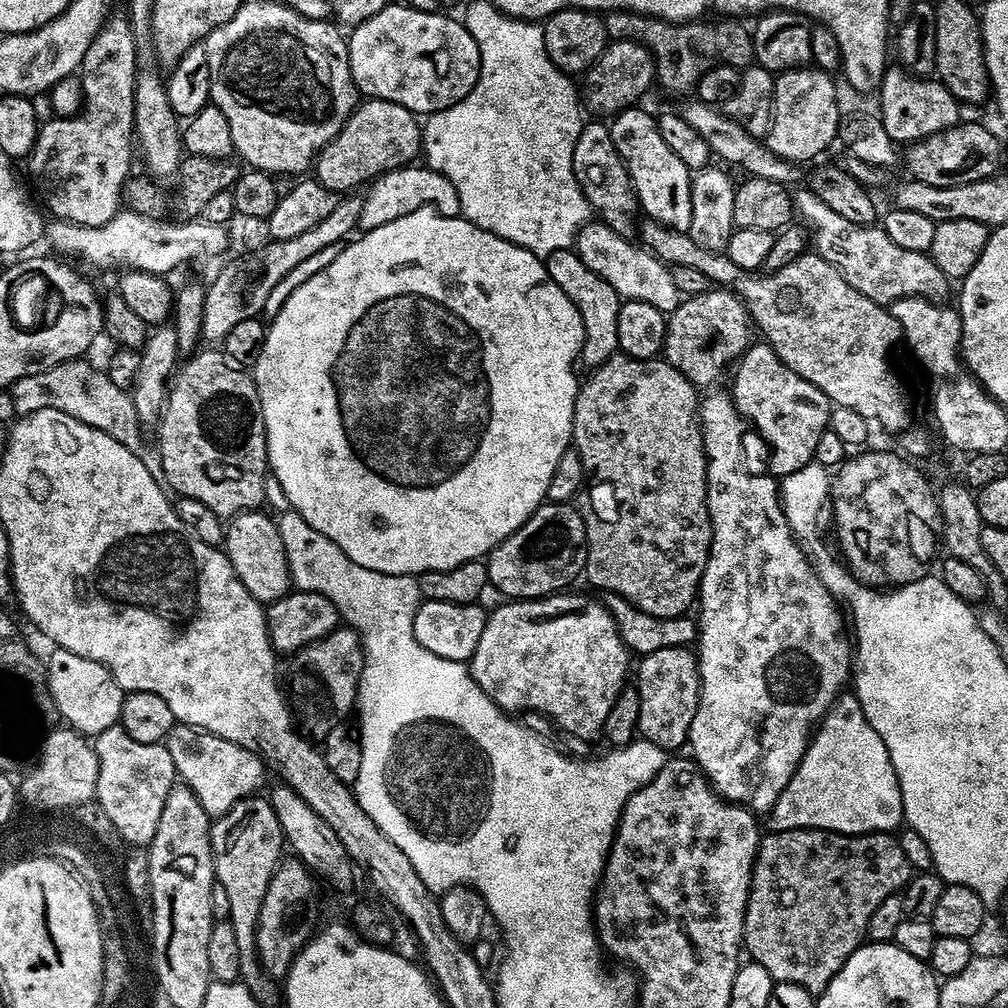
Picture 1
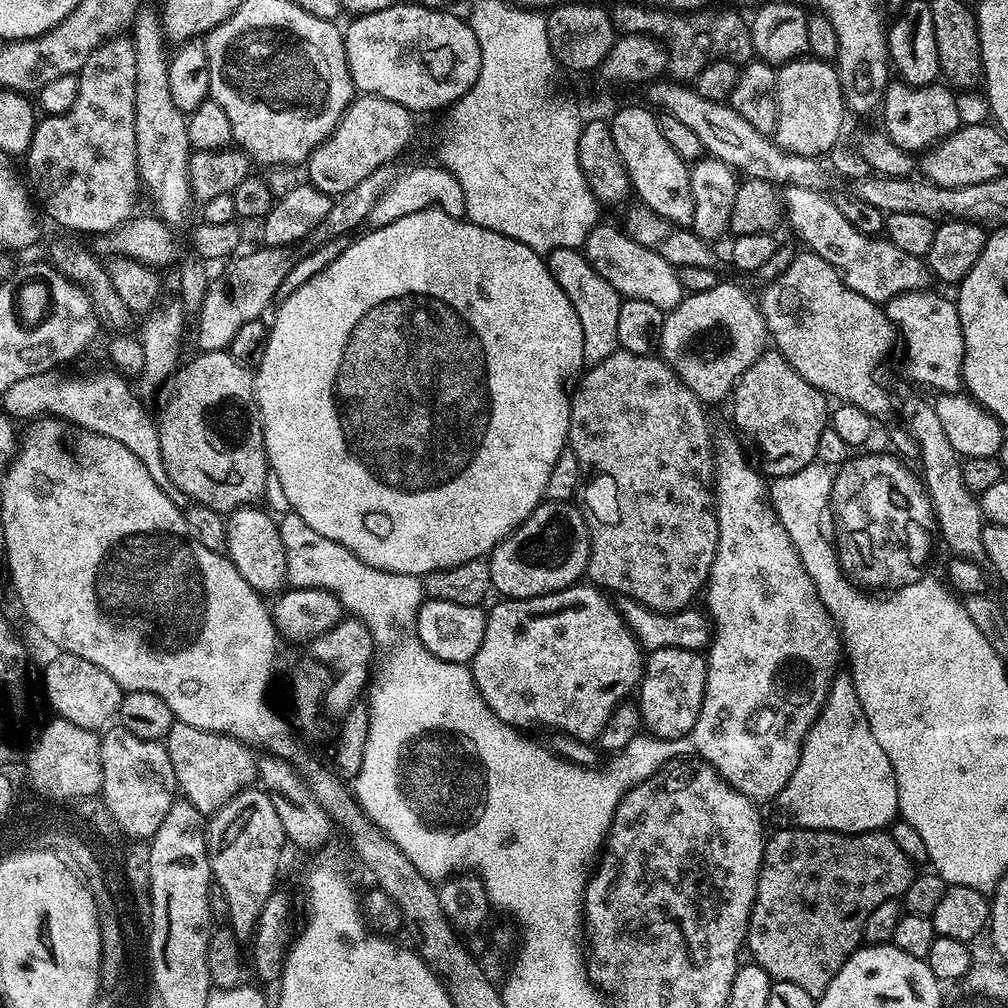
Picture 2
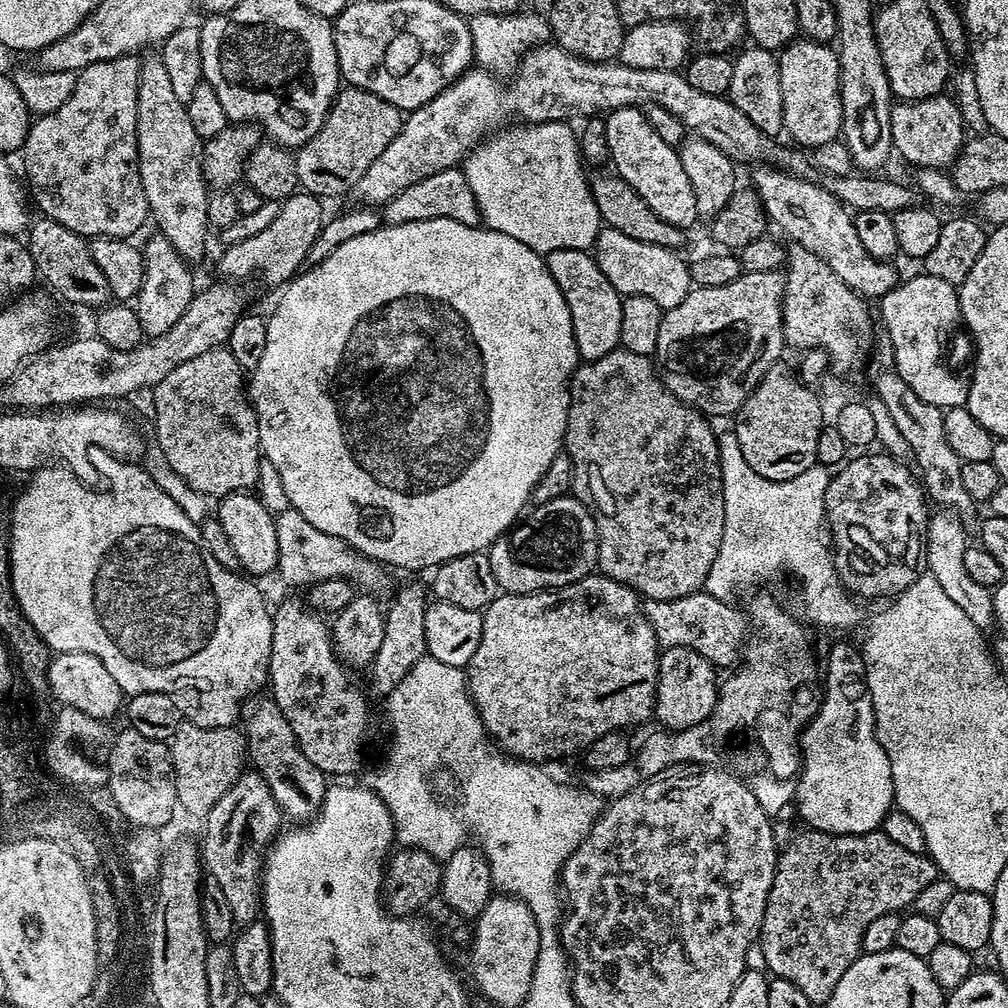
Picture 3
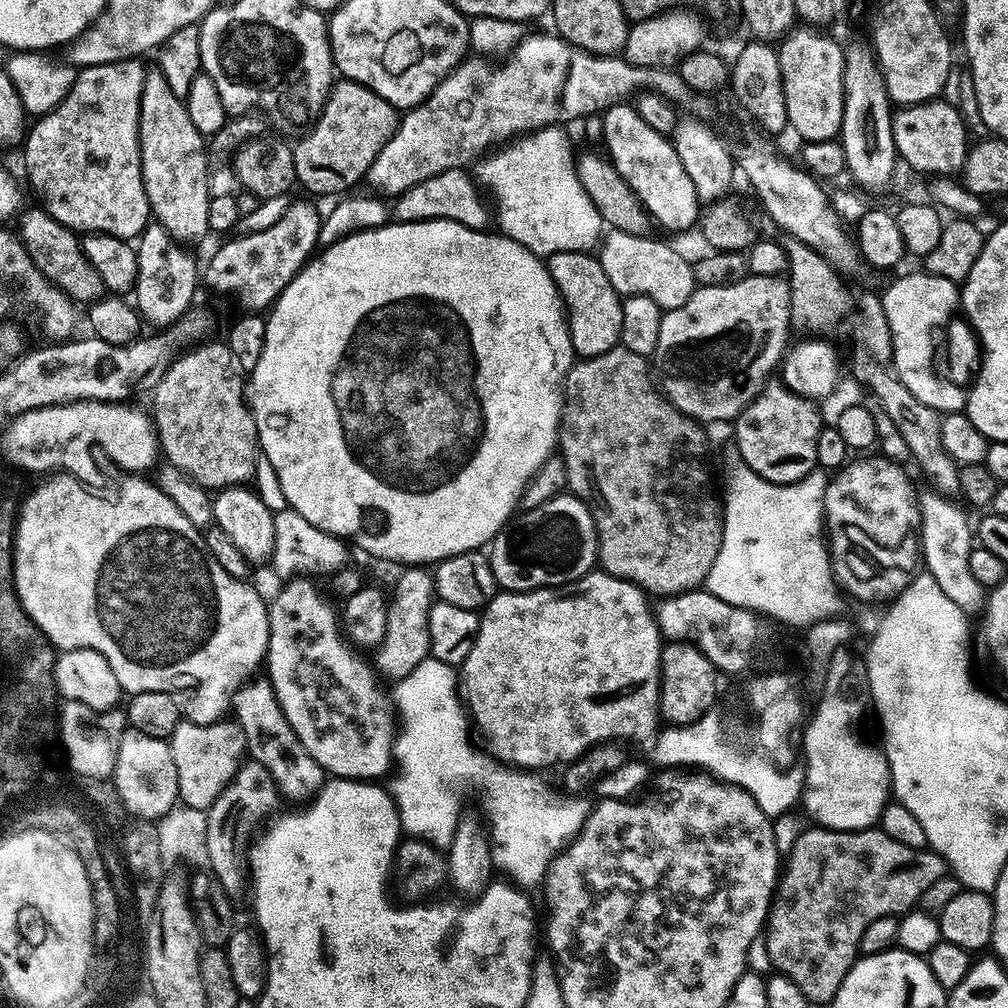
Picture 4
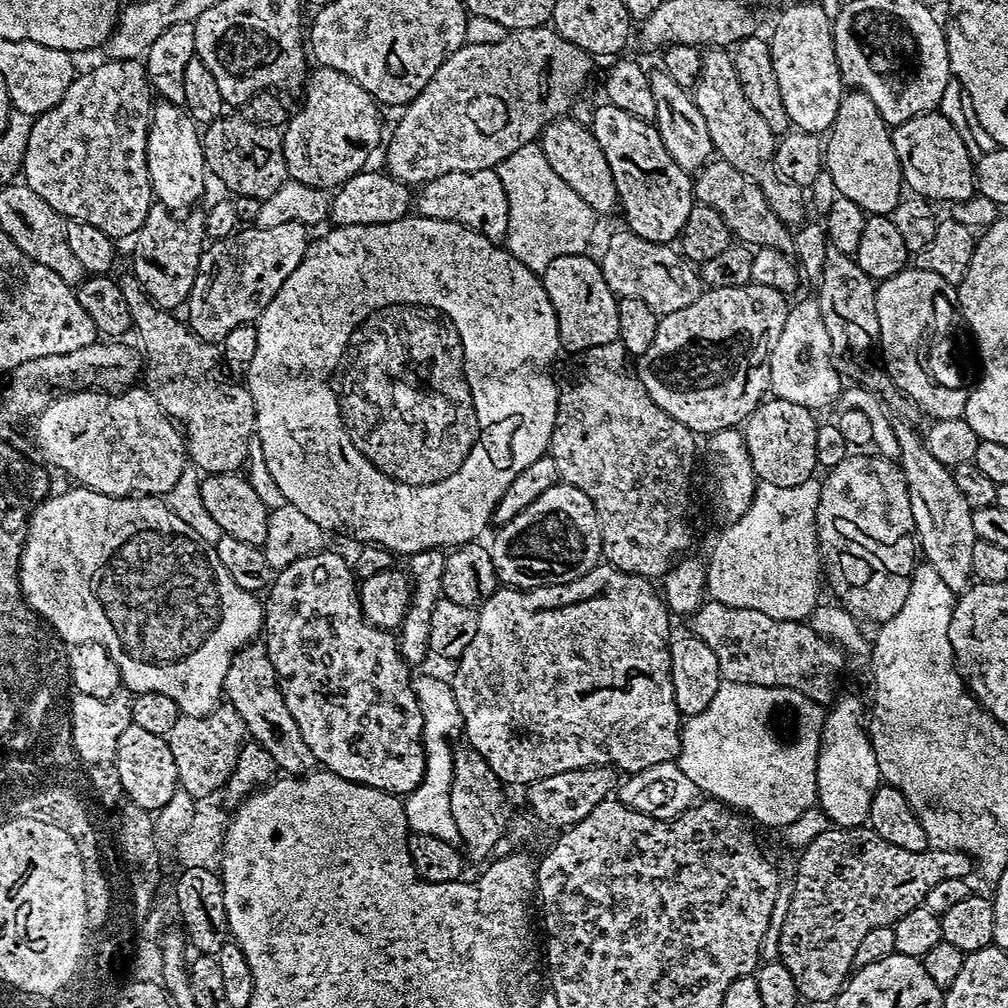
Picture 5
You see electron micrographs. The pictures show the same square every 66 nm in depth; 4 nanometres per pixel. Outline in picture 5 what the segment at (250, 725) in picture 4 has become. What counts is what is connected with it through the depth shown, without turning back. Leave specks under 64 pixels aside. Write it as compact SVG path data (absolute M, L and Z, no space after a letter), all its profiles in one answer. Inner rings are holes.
M263 643L247 644L237 652L230 662L230 670L226 670L224 696L227 703L231 704L234 710L238 710L238 714L242 714L245 733L270 752L270 758L274 758L281 773L307 776L317 767L314 754L310 754L310 746L302 742L298 722L294 722L290 710L286 710L274 662L270 662L267 647Z

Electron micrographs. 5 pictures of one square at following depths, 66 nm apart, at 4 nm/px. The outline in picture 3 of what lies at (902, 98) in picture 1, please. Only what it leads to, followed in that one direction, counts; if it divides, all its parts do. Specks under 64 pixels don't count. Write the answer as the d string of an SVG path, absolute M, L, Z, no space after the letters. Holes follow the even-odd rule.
M937 94L923 98L912 98L909 104L893 103L890 114L890 134L895 155L909 160L915 167L947 169L955 164L966 139L964 120L956 104L948 96Z

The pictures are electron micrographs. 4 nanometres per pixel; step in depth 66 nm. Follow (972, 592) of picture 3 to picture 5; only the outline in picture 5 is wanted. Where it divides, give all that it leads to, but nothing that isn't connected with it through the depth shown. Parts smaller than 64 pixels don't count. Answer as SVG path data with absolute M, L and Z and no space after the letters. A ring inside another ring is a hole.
M893 419L894 434L898 437L900 471L906 478L910 494L910 510L914 510L914 526L919 551L934 570L938 570L942 582L950 586L954 594L964 592L973 583L972 560L974 555L973 509L962 498L962 490L954 483L952 468L944 465L931 453L925 437L915 432L907 420Z

